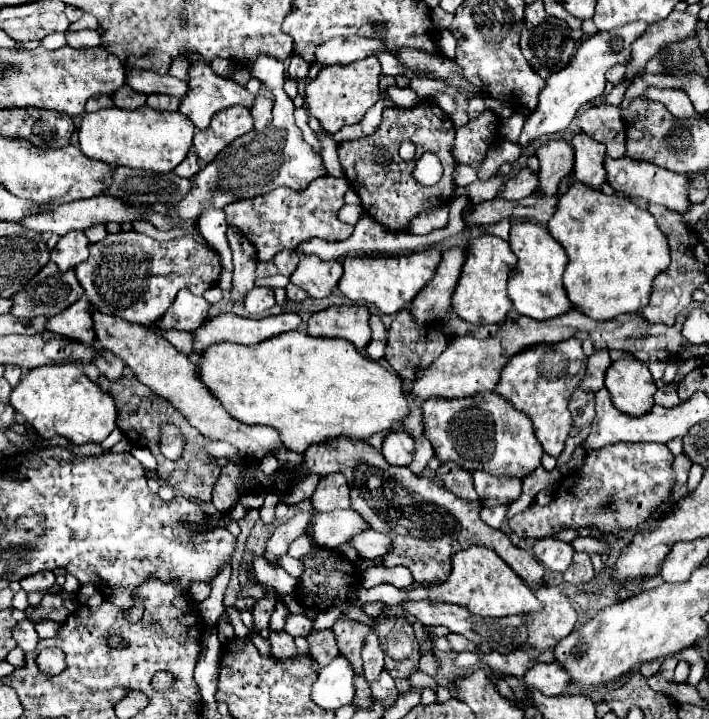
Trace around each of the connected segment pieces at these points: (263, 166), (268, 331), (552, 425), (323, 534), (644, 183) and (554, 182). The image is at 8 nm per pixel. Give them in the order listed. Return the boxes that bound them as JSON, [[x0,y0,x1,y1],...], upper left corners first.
[[172,56,310,220],[194,312,302,354],[494,340,586,456],[308,510,368,548],[606,158,690,214],[536,138,574,196]]

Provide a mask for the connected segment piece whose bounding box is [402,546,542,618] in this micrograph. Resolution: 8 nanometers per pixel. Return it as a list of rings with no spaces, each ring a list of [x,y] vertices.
[[[470,546],[464,548],[462,552],[452,556],[452,572],[448,580],[442,584],[428,584],[428,586],[418,586],[410,590],[402,590],[402,600],[434,600],[434,602],[450,602],[468,608],[476,616],[520,616],[528,612],[536,612],[542,608],[542,604],[536,600],[532,590],[524,584],[512,568],[500,560],[500,556],[488,548],[482,546]]]

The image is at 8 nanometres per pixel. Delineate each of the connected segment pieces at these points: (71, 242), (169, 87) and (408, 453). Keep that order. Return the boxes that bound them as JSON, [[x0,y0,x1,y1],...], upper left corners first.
[[50,232,88,272],[126,68,188,98],[382,432,414,466]]

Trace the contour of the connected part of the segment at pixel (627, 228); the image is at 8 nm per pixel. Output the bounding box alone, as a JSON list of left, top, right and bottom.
[548,182,670,320]

